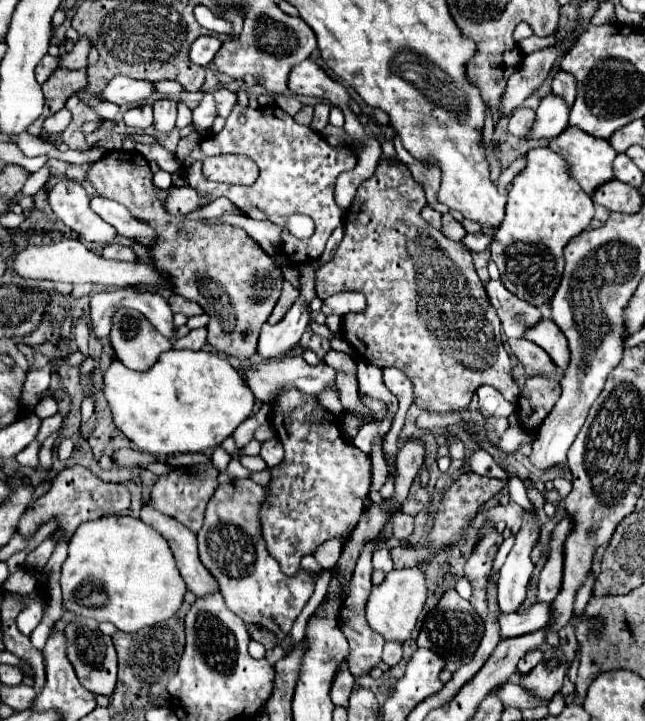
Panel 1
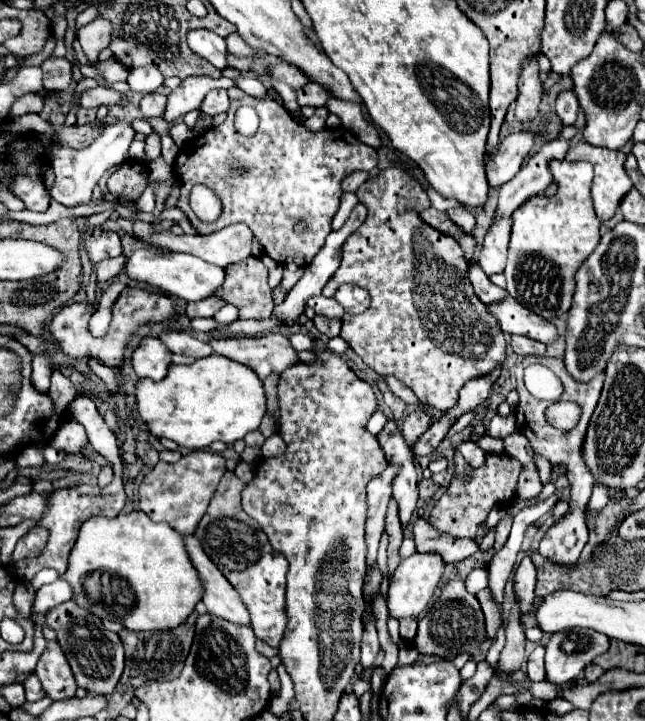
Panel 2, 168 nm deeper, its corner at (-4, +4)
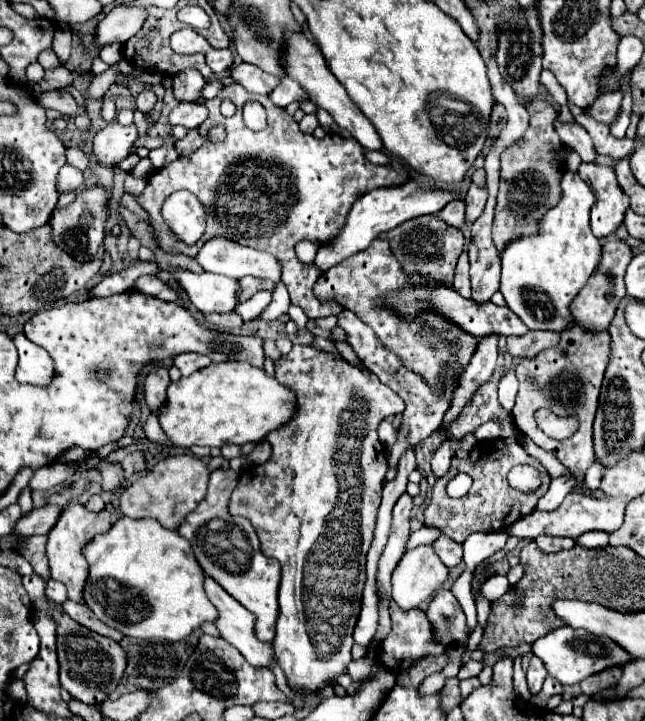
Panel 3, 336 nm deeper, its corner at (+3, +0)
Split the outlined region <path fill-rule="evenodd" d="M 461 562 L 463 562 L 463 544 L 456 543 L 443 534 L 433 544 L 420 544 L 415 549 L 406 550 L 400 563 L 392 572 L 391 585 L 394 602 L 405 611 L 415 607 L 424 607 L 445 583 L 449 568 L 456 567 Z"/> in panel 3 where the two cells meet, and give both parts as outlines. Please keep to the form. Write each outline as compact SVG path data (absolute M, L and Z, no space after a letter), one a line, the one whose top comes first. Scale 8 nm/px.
M441 535L438 540L433 542L436 555L440 557L448 568L456 567L463 562L463 544L456 543L446 535Z
M420 544L415 549L406 550L404 556L392 572L391 585L394 602L401 609L409 611L415 607L424 607L441 588L449 575L449 568L436 555L433 544Z

